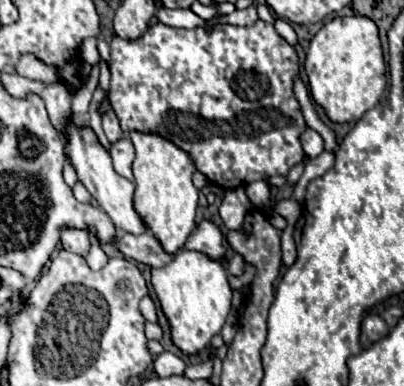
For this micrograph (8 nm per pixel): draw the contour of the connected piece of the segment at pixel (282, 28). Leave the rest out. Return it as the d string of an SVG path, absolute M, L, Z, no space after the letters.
M277 18L275 20L275 28L277 28L277 32L289 42L289 44L293 44L293 46L297 46L297 34L293 32L293 28L289 26L289 22L285 22L285 20L281 20L281 18Z

